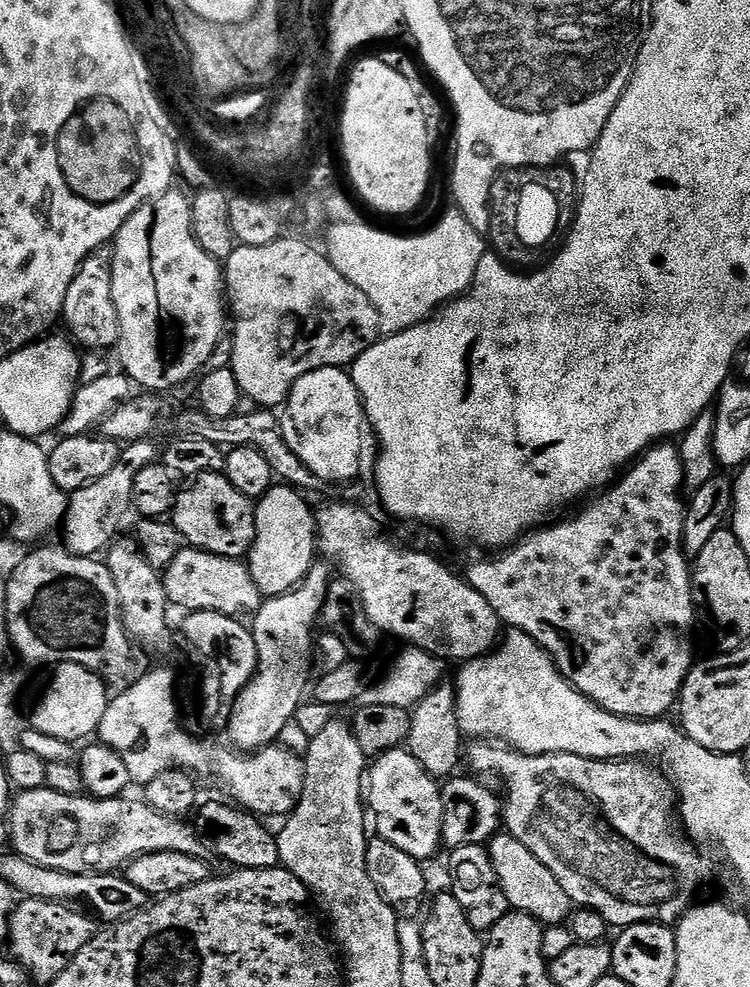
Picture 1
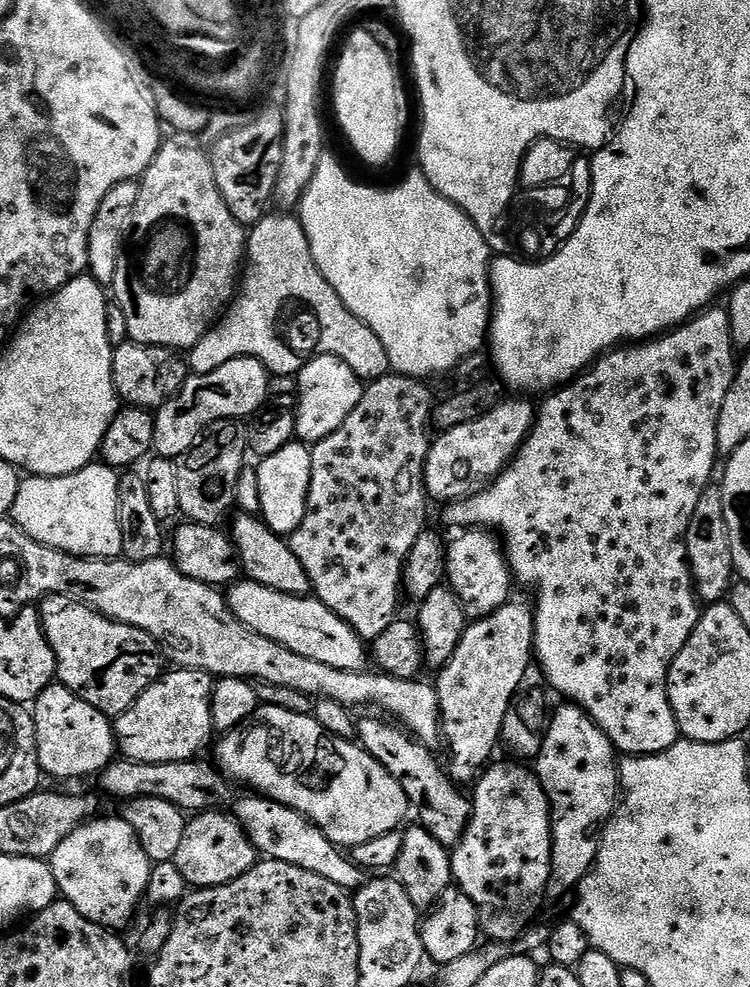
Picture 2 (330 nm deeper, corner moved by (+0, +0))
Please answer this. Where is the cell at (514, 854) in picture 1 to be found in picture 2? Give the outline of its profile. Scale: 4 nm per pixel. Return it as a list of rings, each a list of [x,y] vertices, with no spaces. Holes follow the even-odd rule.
[[[368,716],[358,724],[358,743],[361,748],[365,748],[378,763],[386,766],[386,770],[390,774],[394,774],[394,778],[398,778],[398,786],[402,786],[402,790],[406,790],[406,798],[410,805],[411,811],[416,812],[419,827],[425,828],[430,834],[434,834],[434,838],[438,838],[438,842],[442,842],[445,848],[452,850],[463,838],[464,832],[467,830],[468,821],[472,816],[472,801],[466,795],[463,796],[461,789],[457,787],[447,771],[436,761],[436,756],[431,747],[427,744],[420,743],[415,736],[409,734],[399,723],[393,722],[388,718],[380,718],[384,720],[375,720],[374,717]]]

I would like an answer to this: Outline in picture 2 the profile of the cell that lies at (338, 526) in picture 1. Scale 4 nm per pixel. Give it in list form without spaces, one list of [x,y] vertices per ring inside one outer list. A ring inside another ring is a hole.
[[[464,530],[456,534],[456,537],[450,540],[444,553],[444,574],[447,587],[451,588],[458,598],[464,615],[468,617],[469,621],[486,618],[490,614],[494,614],[494,610],[498,610],[513,599],[512,567],[508,565],[508,558],[504,554],[504,545],[499,535],[491,530]]]

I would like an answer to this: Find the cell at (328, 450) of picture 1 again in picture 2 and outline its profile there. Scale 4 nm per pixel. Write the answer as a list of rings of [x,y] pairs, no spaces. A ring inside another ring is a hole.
[[[315,356],[298,373],[298,399],[294,404],[297,437],[311,446],[326,438],[326,434],[334,434],[334,430],[350,418],[354,406],[358,406],[365,387],[365,381],[360,380],[358,374],[354,374],[354,370],[337,356]]]

